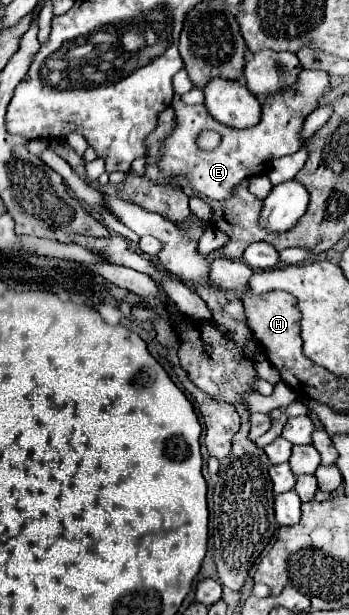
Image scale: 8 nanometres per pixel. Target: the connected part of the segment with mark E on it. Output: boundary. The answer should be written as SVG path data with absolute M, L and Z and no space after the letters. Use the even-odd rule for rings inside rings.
M303 70L299 74L299 82L295 84L295 88L289 88L283 94L269 96L269 100L263 104L261 122L247 130L223 126L217 120L213 120L213 116L205 110L205 106L187 106L175 96L171 106L175 106L177 126L161 142L161 156L157 160L157 166L165 176L185 176L189 186L201 196L213 200L229 198L233 194L231 190L241 180L259 174L269 174L273 168L271 164L273 160L293 154L303 146L299 136L301 126L307 114L311 114L311 110L317 108L317 102L327 88L329 88L329 74L325 70ZM203 130L215 130L221 134L219 146L211 152L205 152L197 146L197 136Z

